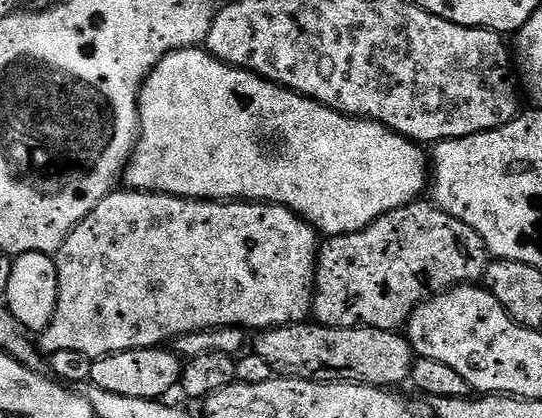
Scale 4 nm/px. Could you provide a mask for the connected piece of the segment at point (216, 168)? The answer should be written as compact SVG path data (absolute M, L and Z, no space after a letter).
M202 46L183 47L169 52L160 60L139 93L139 136L132 149L131 158L127 160L125 172L126 186L133 191L157 191L160 195L176 195L182 199L213 199L216 201L254 201L257 203L276 203L278 207L287 207L294 215L300 215L306 223L311 224L316 232L324 236L348 235L368 227L377 217L389 213L393 209L401 209L405 205L416 202L419 195L429 187L429 155L414 139L407 139L390 131L383 123L373 119L356 119L353 115L343 115L333 108L318 103L307 95L290 91L280 83L274 83L247 71L243 67L234 67Z

